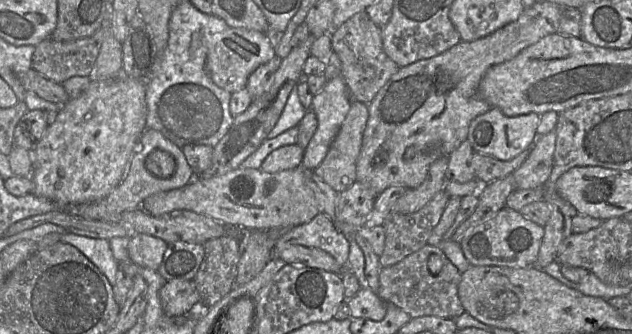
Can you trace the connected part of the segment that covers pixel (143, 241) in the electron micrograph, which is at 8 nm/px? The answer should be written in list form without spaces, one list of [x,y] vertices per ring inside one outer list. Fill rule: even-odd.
[[[138,233],[130,238],[128,254],[137,265],[153,270],[160,267],[168,243],[161,238]]]

